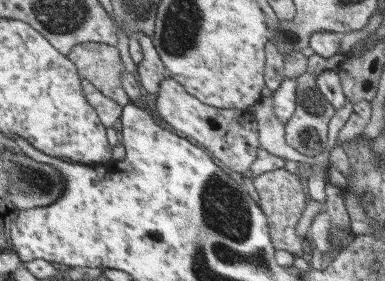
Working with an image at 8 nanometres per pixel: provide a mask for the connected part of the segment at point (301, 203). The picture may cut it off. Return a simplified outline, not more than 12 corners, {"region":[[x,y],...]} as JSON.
{"region":[[284,168],[252,178],[275,247],[303,256],[307,183]]}

